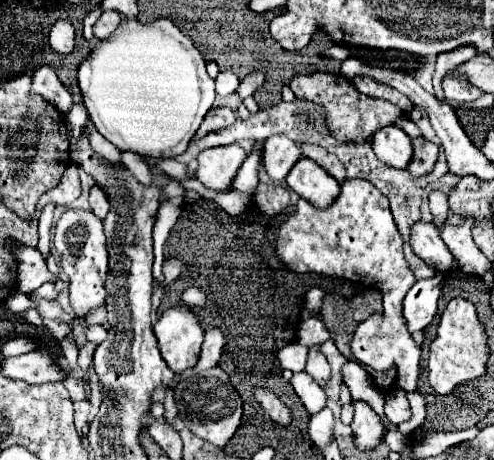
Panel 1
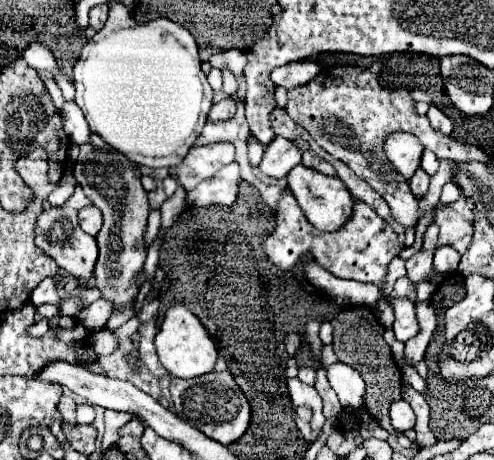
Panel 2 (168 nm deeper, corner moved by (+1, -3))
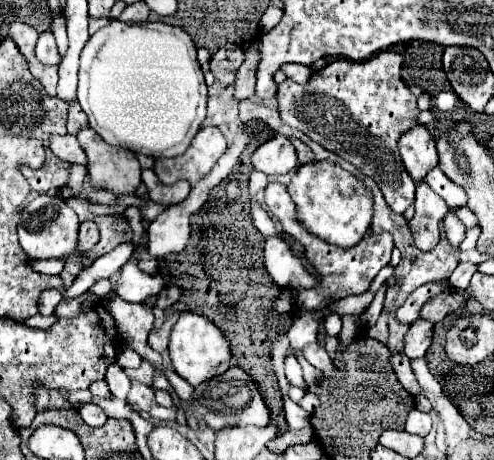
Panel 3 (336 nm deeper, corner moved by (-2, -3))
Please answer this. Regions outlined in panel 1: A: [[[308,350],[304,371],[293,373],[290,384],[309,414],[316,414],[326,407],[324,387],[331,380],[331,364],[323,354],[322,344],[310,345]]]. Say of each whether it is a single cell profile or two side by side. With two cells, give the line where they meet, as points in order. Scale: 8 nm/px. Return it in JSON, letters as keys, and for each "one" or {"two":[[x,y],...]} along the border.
{"A":{"two":[[304,371],[314,379],[323,388]]}}

